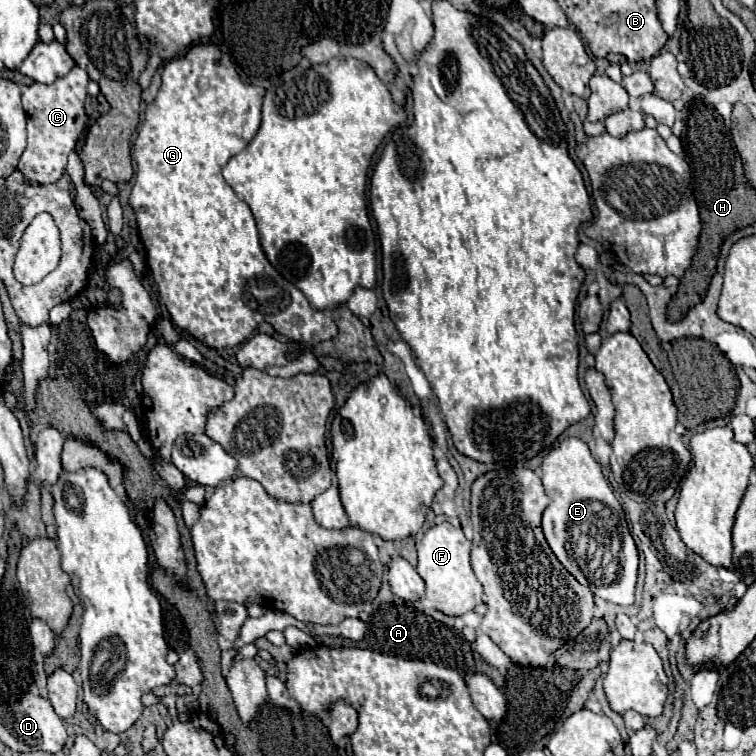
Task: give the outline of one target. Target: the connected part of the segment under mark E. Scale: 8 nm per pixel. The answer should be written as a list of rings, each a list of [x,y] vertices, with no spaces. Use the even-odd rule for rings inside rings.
[[[574,436],[562,438],[544,456],[544,460],[540,464],[540,474],[542,474],[542,484],[546,490],[546,496],[552,500],[542,514],[542,532],[544,532],[548,546],[560,560],[560,564],[580,584],[588,586],[594,592],[600,592],[602,600],[614,602],[620,606],[632,606],[634,604],[634,586],[636,586],[636,576],[638,576],[638,550],[636,550],[636,544],[626,526],[624,510],[622,510],[620,502],[616,500],[612,488],[608,486],[600,464],[592,458],[588,444],[584,444],[580,438],[574,438]],[[598,502],[604,506],[604,516],[602,516],[602,510],[598,508]],[[608,552],[612,556],[612,566],[602,566],[600,560]]]

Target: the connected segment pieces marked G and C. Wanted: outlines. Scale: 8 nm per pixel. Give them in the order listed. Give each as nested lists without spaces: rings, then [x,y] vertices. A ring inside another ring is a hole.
[[[194,44],[176,62],[164,64],[162,86],[154,102],[146,104],[144,122],[134,142],[138,174],[130,206],[136,212],[148,270],[158,284],[159,302],[168,308],[178,328],[214,350],[242,344],[260,322],[272,324],[278,334],[296,342],[330,340],[338,332],[330,312],[312,308],[306,296],[268,262],[248,204],[222,178],[222,166],[244,150],[258,132],[262,98],[264,88],[244,84],[228,54],[214,44]],[[200,80],[206,84],[202,86]]]
[[[74,66],[70,74],[58,78],[52,84],[32,84],[22,92],[22,106],[28,116],[28,146],[20,156],[18,170],[22,172],[26,182],[52,184],[62,178],[66,158],[74,150],[78,136],[86,128],[84,100],[88,82],[88,74],[80,66]]]

